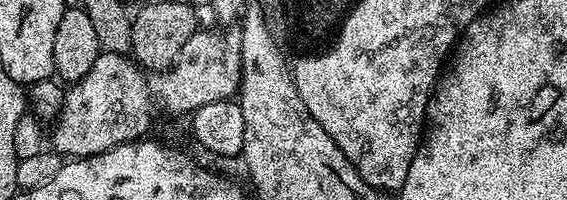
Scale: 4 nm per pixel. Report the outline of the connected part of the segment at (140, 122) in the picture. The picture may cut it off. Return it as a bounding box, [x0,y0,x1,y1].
[52,51,154,158]

